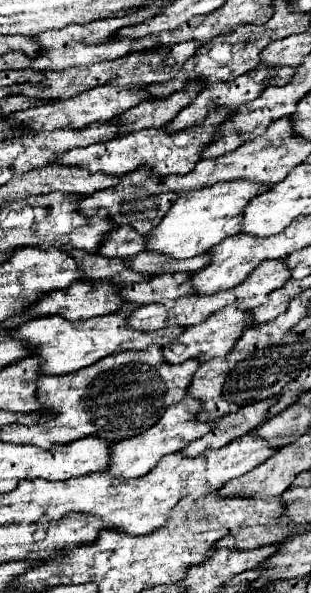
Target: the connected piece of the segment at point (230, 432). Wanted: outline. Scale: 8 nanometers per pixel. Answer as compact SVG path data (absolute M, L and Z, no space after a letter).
M264 399L262 403L252 403L250 407L242 407L242 411L236 411L234 415L224 415L218 419L216 427L208 431L204 437L192 441L186 445L180 455L192 457L192 455L202 455L206 449L220 449L228 445L230 441L250 433L254 427L264 423L268 419L268 409L276 403L276 399Z

